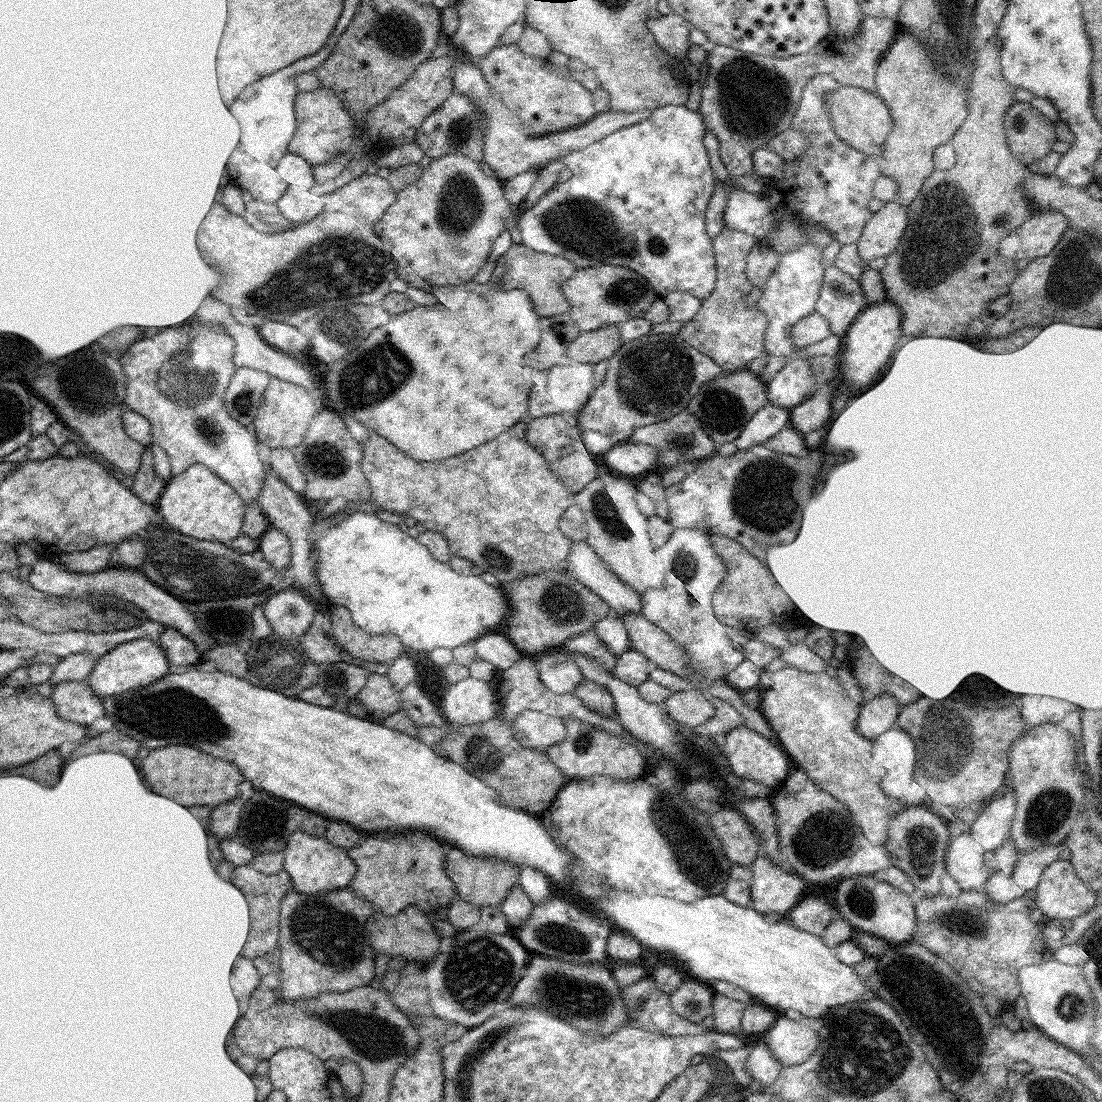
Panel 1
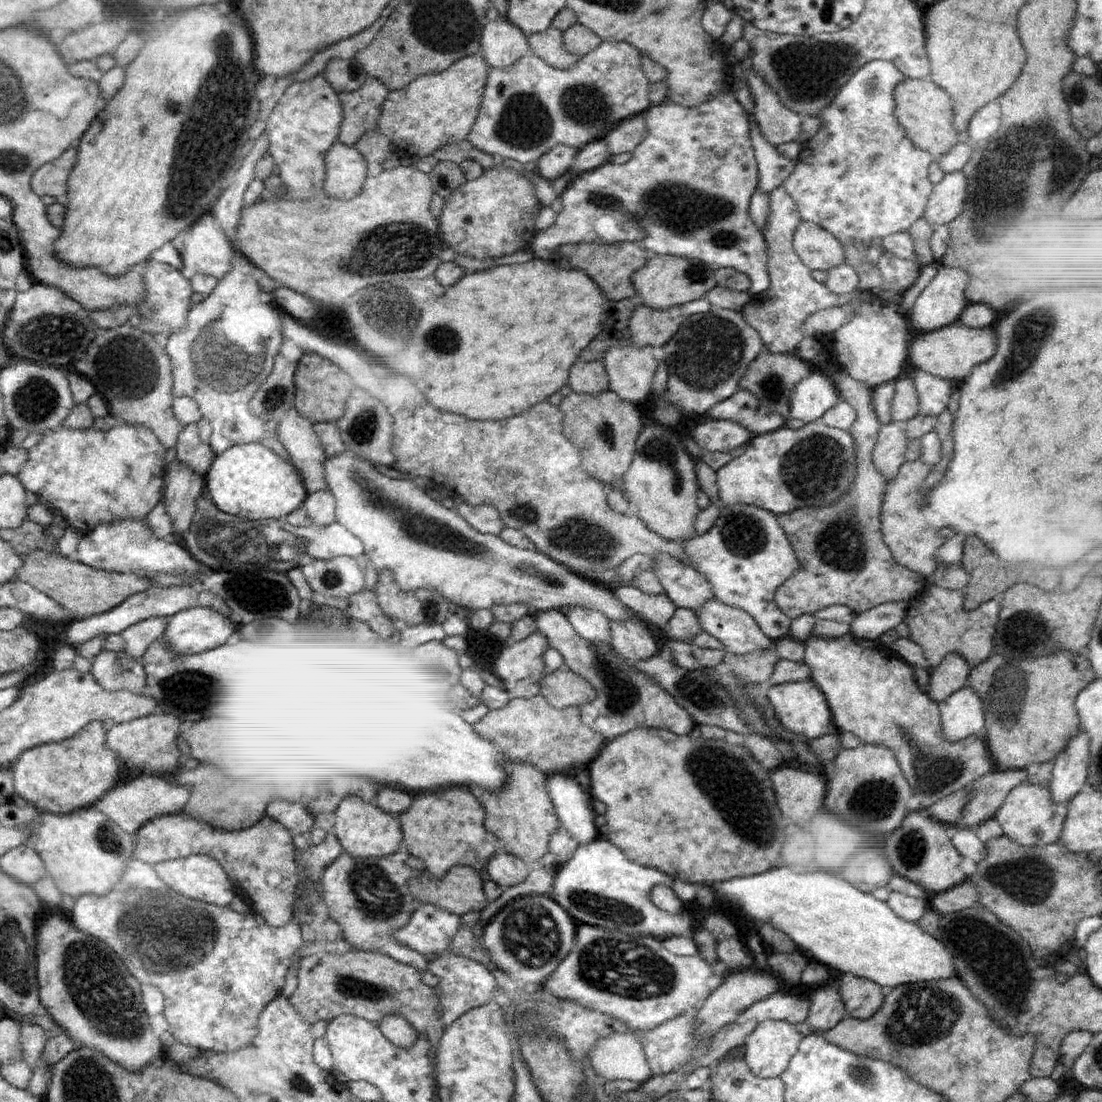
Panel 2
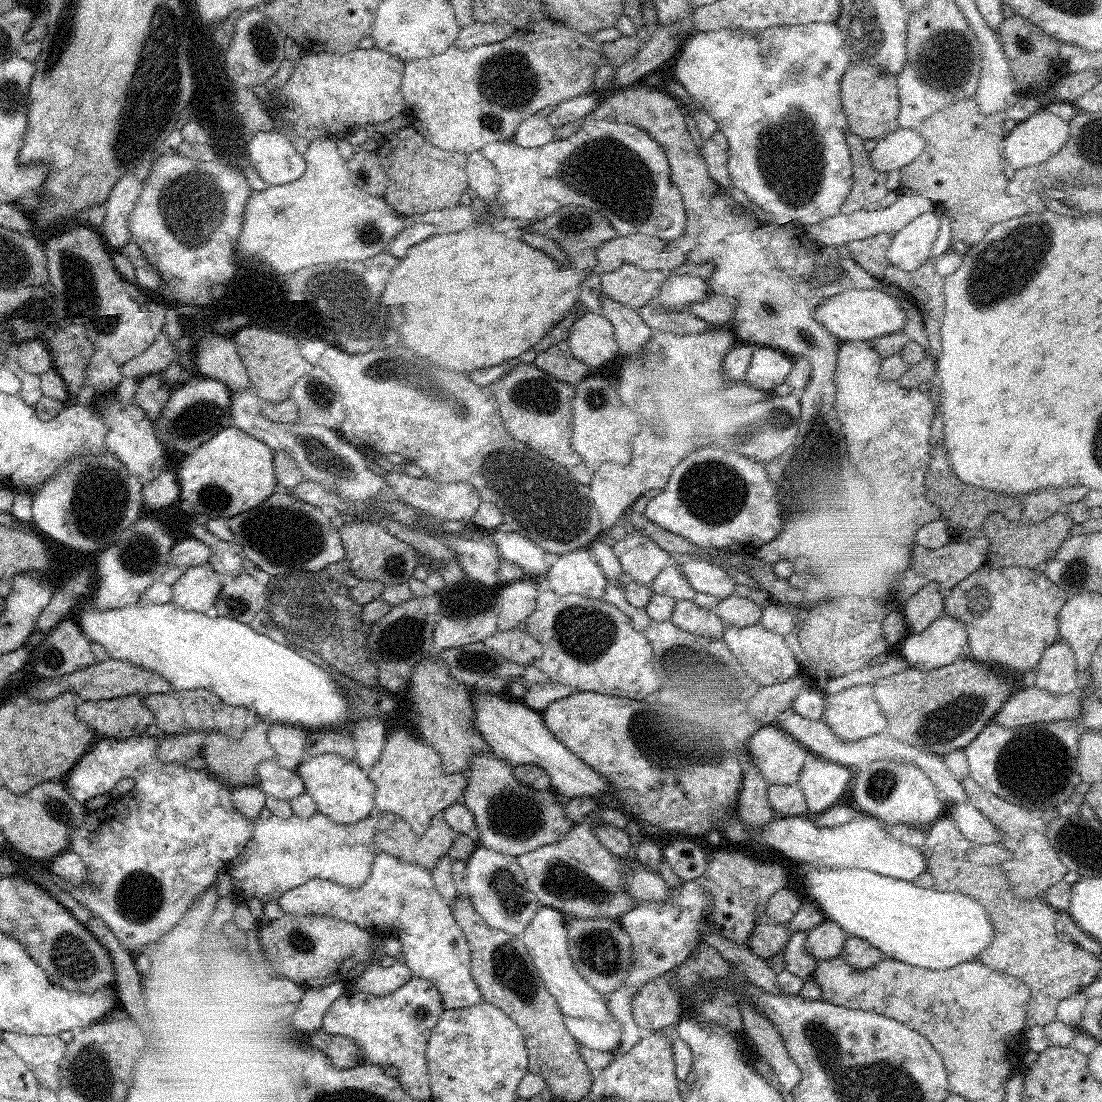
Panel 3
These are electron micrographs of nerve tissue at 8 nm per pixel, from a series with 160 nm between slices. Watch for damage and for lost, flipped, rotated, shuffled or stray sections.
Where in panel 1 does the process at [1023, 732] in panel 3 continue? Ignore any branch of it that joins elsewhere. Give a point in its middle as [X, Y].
[965, 861]

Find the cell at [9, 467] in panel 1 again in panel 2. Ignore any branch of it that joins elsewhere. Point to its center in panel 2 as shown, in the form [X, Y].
[12, 460]

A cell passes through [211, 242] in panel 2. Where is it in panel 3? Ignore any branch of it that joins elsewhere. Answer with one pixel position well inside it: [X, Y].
[124, 200]

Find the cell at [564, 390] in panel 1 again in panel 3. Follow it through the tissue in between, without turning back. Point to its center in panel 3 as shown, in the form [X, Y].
[592, 338]

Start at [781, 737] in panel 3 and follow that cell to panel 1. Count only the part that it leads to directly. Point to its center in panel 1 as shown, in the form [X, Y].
[741, 846]

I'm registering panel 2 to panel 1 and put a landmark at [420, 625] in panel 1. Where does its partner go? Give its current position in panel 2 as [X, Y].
[463, 598]

